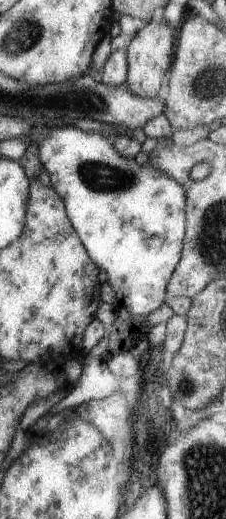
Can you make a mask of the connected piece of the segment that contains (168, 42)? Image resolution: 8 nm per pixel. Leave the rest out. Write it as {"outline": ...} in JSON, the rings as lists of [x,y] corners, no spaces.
{"outline":[[[151,19],[131,40],[126,51],[128,70],[125,87],[136,96],[155,98],[159,95],[159,88],[165,79],[165,73],[169,71],[173,61],[176,31],[171,29],[164,19],[160,23],[153,23]]]}

